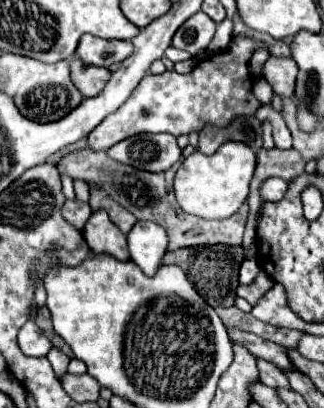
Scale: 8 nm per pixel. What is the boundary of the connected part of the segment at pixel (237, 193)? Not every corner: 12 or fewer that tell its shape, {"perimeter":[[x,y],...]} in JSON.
{"perimeter":[[225,142],[175,174],[187,214],[233,216],[247,200],[255,152]]}

